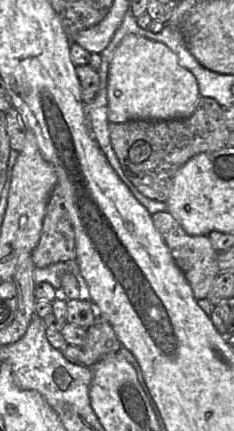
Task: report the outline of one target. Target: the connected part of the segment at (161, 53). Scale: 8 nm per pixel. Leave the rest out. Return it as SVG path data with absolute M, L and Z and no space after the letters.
M127 35L115 52L108 77L108 120L167 121L188 118L196 109L200 93L195 76L181 66L177 55L165 44Z

